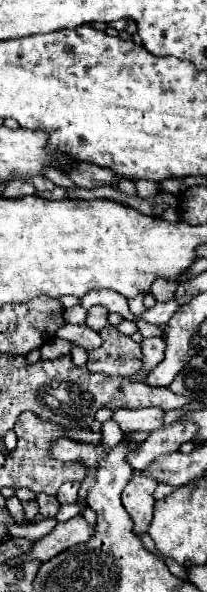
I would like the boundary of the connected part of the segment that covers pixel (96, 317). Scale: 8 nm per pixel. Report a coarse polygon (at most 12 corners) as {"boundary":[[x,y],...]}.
{"boundary":[[103,306],[89,308],[85,324],[95,332],[107,326]]}

